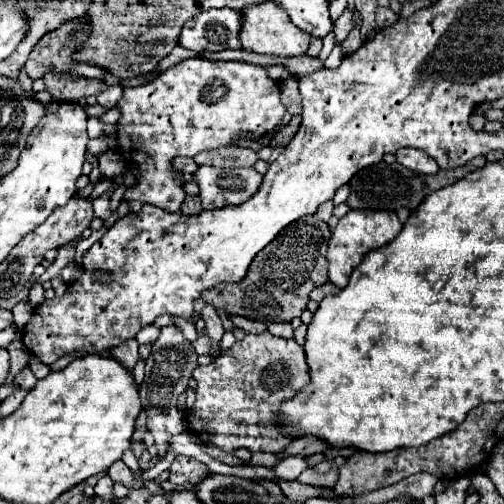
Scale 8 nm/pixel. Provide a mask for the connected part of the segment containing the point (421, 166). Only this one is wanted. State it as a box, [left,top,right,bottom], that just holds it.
[397,147,439,175]

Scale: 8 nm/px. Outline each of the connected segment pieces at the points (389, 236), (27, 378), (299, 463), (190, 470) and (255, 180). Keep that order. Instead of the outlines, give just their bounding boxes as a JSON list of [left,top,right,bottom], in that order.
[[327,209,401,287],[13,367,37,389],[273,455,307,481],[171,455,209,485],[195,165,263,209]]

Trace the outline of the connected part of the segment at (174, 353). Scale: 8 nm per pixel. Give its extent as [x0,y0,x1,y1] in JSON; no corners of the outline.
[139,325,199,457]

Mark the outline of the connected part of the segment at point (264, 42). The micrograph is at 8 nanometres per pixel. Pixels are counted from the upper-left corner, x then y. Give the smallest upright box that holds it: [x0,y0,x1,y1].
[241,1,311,57]

